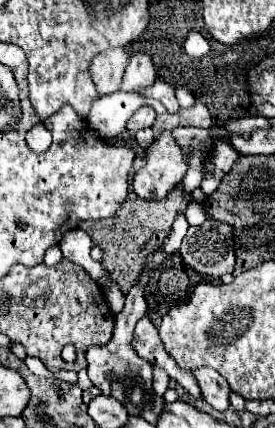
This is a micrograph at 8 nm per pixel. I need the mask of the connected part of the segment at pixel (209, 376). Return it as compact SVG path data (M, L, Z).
M199 368L193 372L193 376L197 378L199 386L201 386L201 392L203 392L203 398L209 406L213 406L215 410L227 410L231 406L229 402L229 384L223 376L219 376L213 368Z

